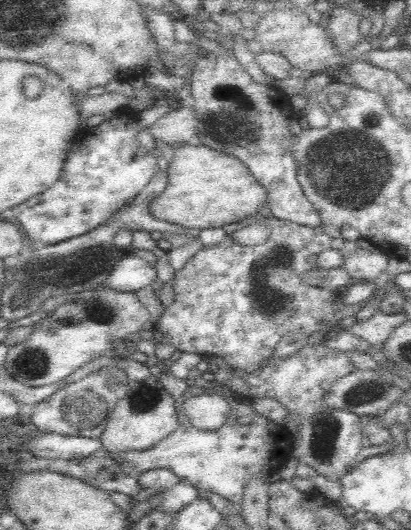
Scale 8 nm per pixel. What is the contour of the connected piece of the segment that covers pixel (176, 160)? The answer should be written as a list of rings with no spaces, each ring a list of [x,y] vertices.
[[[205,145],[177,147],[169,165],[165,191],[150,204],[155,219],[175,223],[185,229],[223,228],[245,217],[255,216],[267,202],[267,193],[239,159],[223,155]]]

